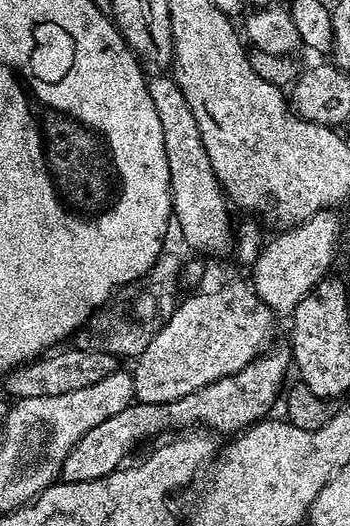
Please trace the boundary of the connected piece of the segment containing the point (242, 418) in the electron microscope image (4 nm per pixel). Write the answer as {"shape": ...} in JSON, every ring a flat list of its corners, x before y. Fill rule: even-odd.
{"shape":[[272,346,262,352,245,369,235,375,226,375,215,383,205,385,185,397,172,403,140,403,121,409,121,413,109,417,109,421,101,421,69,449,63,462,61,472,62,482,80,483,81,481,97,481,109,473,120,470,128,462,127,454,138,445,142,439,151,439,154,435,166,436,180,429,203,429,208,432,231,431,242,433,260,419,272,414,271,406,275,398,280,398,284,390,283,378,287,375,287,367,292,366,291,352,286,346]]}

